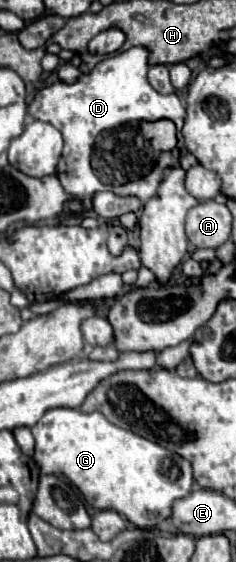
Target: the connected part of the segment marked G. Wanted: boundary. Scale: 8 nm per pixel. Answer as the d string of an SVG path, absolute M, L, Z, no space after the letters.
M70 407L50 409L32 427L36 439L34 461L40 473L62 473L84 495L94 509L112 509L140 529L164 523L172 513L174 499L192 489L192 467L178 453L112 425L102 413L82 413Z

